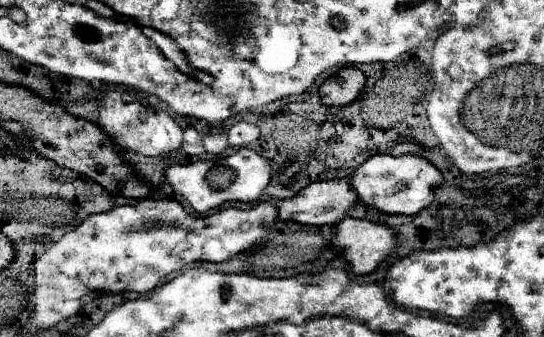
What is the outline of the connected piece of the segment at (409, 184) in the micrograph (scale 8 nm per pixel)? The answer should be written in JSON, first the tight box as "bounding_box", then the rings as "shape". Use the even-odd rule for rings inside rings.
{"bounding_box":[350,154,442,214],"shape":[[[378,154],[368,158],[350,176],[350,184],[352,184],[352,190],[358,194],[358,200],[366,206],[372,206],[386,214],[416,214],[432,202],[434,190],[442,184],[442,174],[430,160],[424,160],[420,156]]]}

